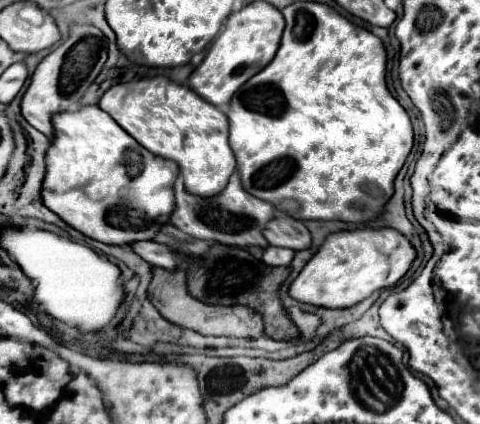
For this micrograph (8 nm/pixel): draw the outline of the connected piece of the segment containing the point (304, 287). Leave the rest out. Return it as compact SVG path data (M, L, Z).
M350 229L336 231L326 237L318 253L306 263L302 273L292 281L290 295L300 303L316 307L344 309L370 297L374 291L396 285L416 259L416 249L400 231L382 229Z

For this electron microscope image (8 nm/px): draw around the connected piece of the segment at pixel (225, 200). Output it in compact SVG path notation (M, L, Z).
M234 171L226 189L218 197L200 199L200 197L186 193L184 185L182 185L182 177L176 179L174 191L176 191L176 209L170 217L170 223L176 225L178 229L182 229L184 233L188 233L196 239L210 239L210 241L218 241L224 245L236 245L236 247L246 247L246 245L266 247L268 245L262 231L264 231L266 223L270 219L274 219L274 205L246 193L240 185L238 171Z

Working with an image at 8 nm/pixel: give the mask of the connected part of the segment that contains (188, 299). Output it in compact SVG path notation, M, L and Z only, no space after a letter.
M178 267L176 271L166 269L154 269L154 279L148 287L150 301L156 305L156 309L170 319L172 323L178 323L182 327L190 327L192 331L198 331L200 335L214 335L214 337L242 337L242 339L258 339L264 335L264 319L258 311L244 307L244 305L208 305L198 299L194 299L186 289L186 269Z

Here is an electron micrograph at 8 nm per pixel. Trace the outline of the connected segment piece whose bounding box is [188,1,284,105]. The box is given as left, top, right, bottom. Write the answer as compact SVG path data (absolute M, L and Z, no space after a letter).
M254 1L246 5L242 11L232 13L226 21L226 27L222 33L216 35L212 41L212 47L206 55L206 59L198 65L198 69L190 75L190 89L196 91L202 99L206 99L212 105L226 105L234 97L234 93L270 59L276 55L280 37L284 31L284 19L280 9L270 5L268 1Z

